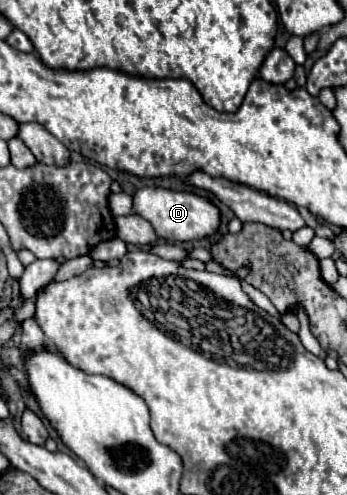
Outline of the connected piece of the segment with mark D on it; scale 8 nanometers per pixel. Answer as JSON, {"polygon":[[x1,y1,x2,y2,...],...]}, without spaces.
{"polygon":[[140,188,134,194,134,212,146,218,156,234,168,242,196,242,206,236,216,234,220,226,220,210,208,198,202,198,194,192,176,192,168,188]]}

